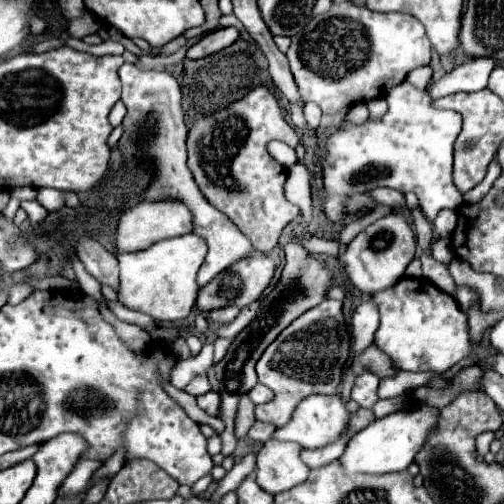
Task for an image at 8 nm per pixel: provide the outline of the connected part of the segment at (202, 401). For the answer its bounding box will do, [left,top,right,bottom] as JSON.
[196,391,220,415]

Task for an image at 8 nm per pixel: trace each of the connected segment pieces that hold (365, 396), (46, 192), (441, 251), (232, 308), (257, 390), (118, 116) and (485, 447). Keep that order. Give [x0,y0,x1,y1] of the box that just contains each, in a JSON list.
[[352,373,380,409],[36,189,64,211],[432,237,454,265],[208,305,240,325],[248,385,274,405],[108,100,126,128],[476,433,496,455]]

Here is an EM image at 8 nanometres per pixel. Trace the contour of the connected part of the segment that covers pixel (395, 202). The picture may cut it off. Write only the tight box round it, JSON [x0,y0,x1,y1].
[368,187,406,209]

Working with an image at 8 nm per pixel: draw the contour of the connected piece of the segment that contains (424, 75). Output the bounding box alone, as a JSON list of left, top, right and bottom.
[406,67,432,89]

